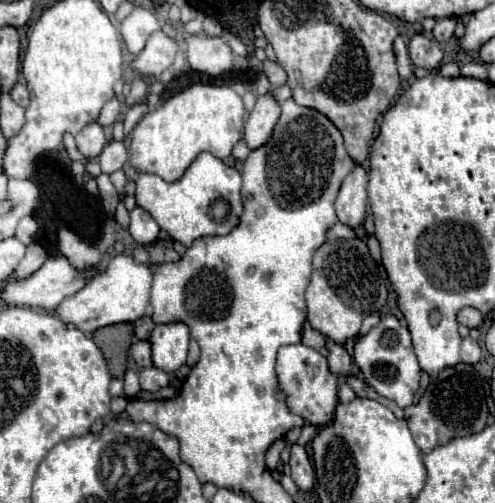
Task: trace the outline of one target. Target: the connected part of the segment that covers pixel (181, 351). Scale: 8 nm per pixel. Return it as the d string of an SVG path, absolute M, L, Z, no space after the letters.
M184 323L156 325L150 335L154 367L174 373L186 363L190 329Z

